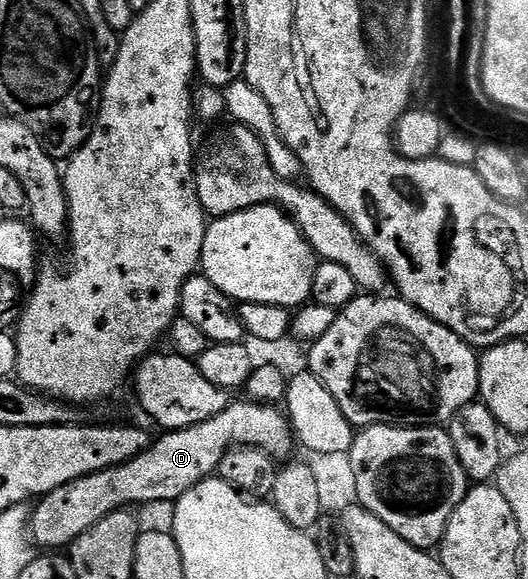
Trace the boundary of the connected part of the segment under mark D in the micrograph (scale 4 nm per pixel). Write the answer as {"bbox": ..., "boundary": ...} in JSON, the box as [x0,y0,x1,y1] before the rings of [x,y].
{"bbox":[29,402,296,549],"boundary":[[[231,402],[224,413],[216,413],[216,417],[195,427],[159,434],[159,439],[157,436],[146,451],[135,459],[129,459],[119,467],[85,475],[41,496],[37,504],[39,507],[33,508],[30,517],[29,538],[37,546],[39,543],[42,549],[66,549],[84,532],[92,529],[92,525],[116,510],[133,508],[133,503],[169,504],[176,501],[197,483],[211,478],[227,451],[235,447],[256,447],[275,460],[289,460],[290,450],[296,447],[296,440],[287,416],[277,406],[245,402]]]}

